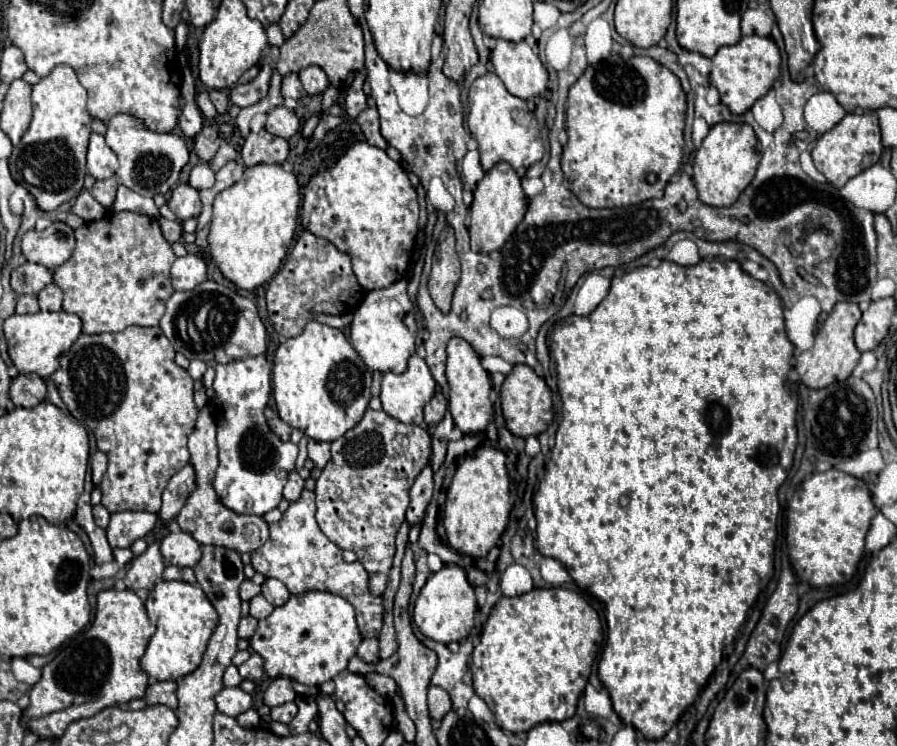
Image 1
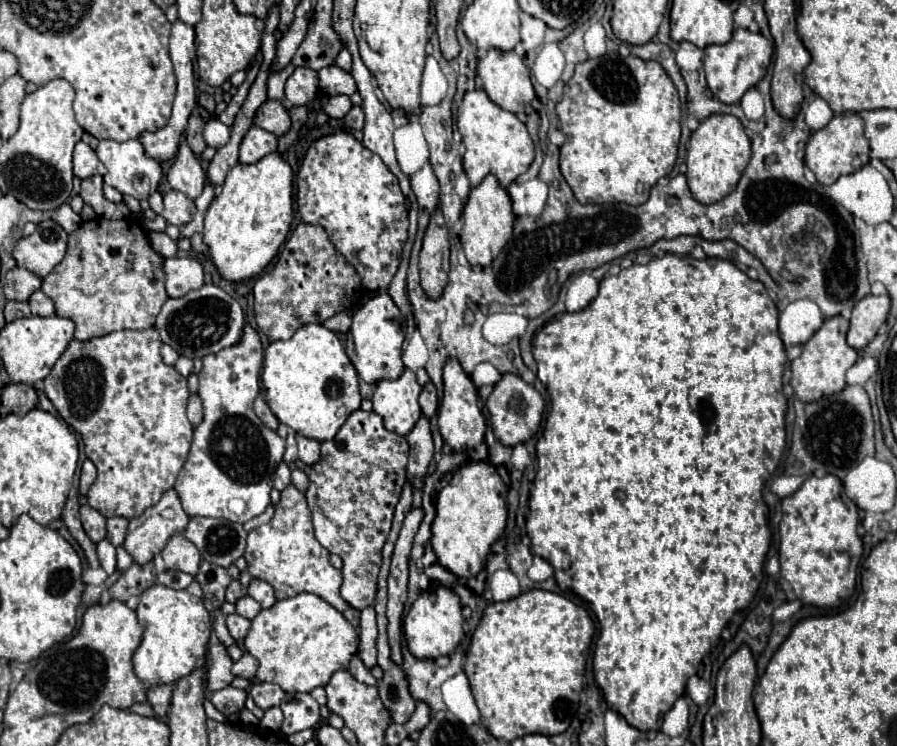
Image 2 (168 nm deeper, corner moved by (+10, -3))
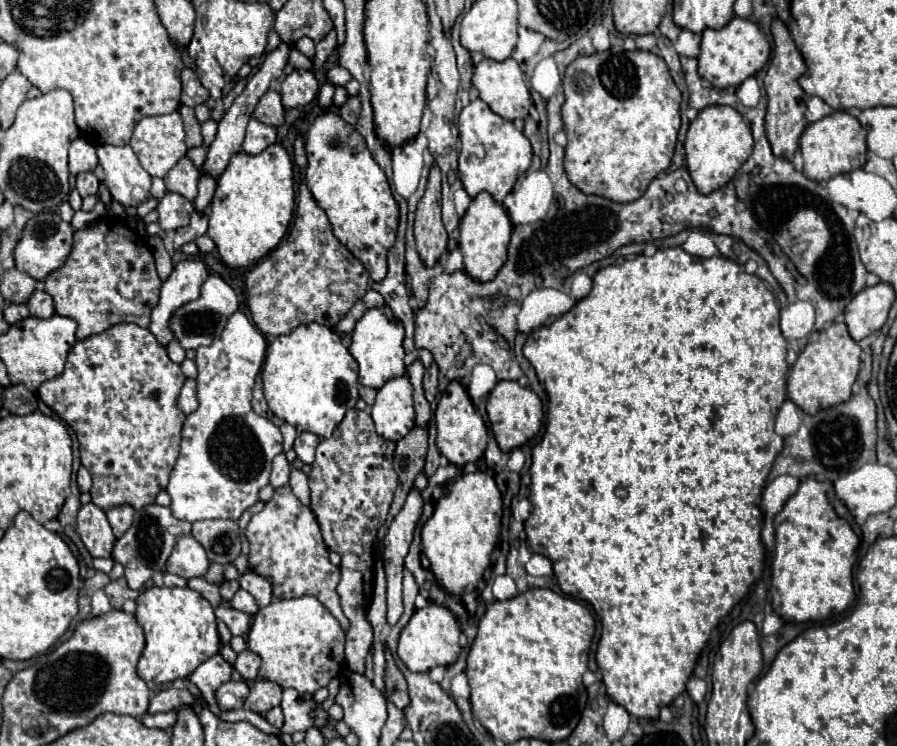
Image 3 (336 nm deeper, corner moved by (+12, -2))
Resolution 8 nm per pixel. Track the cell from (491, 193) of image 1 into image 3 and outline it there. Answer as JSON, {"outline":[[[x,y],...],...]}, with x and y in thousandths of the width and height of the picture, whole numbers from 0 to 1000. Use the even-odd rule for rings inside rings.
{"outline":[[[535,257],[526,268],[513,300],[513,338],[517,340],[517,362],[522,370],[526,370],[533,378],[546,378],[555,367],[557,357],[562,357],[566,346],[566,324],[571,306],[573,303],[564,282],[557,273],[553,273],[544,257]]]}

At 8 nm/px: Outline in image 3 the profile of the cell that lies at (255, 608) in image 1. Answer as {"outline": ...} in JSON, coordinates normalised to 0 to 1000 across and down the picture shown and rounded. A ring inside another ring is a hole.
{"outline":[[[270,788],[261,796],[261,802],[256,804],[256,812],[259,812],[259,815],[263,815],[263,818],[274,820],[274,823],[279,823],[279,826],[283,826],[283,823],[288,820],[288,812],[285,812],[285,807],[283,807],[281,796],[279,796],[279,794],[274,794],[274,791],[270,791]]]}

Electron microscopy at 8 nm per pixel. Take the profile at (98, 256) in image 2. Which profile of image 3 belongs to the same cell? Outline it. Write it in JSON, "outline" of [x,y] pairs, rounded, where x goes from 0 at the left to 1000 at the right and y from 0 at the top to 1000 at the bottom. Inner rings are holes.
{"outline":[[[111,295],[105,303],[82,311],[82,330],[74,354],[54,370],[49,375],[49,383],[51,383],[51,391],[60,399],[65,424],[76,424],[85,429],[87,434],[85,453],[91,456],[103,448],[111,448],[118,440],[134,432],[149,432],[158,440],[165,440],[167,418],[178,399],[181,375],[174,367],[172,343],[165,324],[152,308],[147,308],[140,298],[134,298],[134,295]]]}

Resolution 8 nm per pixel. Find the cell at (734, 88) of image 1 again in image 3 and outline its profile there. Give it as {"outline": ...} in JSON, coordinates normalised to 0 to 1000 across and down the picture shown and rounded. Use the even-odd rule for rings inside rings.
{"outline":[[[818,21],[807,38],[796,40],[787,38],[783,43],[780,54],[780,75],[778,75],[778,99],[789,107],[796,118],[821,118],[827,113],[834,102],[841,102],[858,75],[858,59],[854,48],[847,43],[847,38],[836,29],[834,24]]]}

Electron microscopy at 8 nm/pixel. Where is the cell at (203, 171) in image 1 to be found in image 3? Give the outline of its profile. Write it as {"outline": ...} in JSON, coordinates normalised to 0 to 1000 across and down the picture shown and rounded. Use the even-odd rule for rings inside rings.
{"outline":[[[205,209],[185,236],[183,236],[183,244],[185,244],[185,252],[187,257],[196,257],[210,268],[216,268],[219,260],[221,260],[221,239],[223,239],[223,231],[221,225]]]}

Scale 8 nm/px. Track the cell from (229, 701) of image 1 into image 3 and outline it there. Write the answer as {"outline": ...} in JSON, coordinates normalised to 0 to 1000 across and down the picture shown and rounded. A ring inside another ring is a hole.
{"outline":[[[272,912],[268,914],[252,914],[241,925],[241,941],[245,946],[245,952],[261,952],[261,949],[270,949],[272,938],[276,933],[276,917]]]}

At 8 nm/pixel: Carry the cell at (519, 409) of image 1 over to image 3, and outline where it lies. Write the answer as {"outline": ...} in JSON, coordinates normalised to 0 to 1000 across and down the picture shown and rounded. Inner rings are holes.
{"outline":[[[560,509],[551,517],[551,523],[544,531],[542,550],[544,550],[544,563],[553,584],[553,592],[562,606],[571,606],[573,601],[580,601],[591,587],[595,587],[602,576],[604,558],[606,558],[602,534],[591,520],[584,520],[573,509]]]}

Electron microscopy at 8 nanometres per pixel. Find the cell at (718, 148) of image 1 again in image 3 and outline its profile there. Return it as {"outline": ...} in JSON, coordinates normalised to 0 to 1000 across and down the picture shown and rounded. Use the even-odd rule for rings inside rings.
{"outline":[[[789,142],[778,150],[776,161],[769,164],[767,180],[765,180],[765,223],[767,231],[778,252],[780,260],[792,260],[807,247],[816,241],[821,228],[834,214],[838,206],[838,177],[836,169],[832,166],[829,155],[818,147],[816,142]]]}

